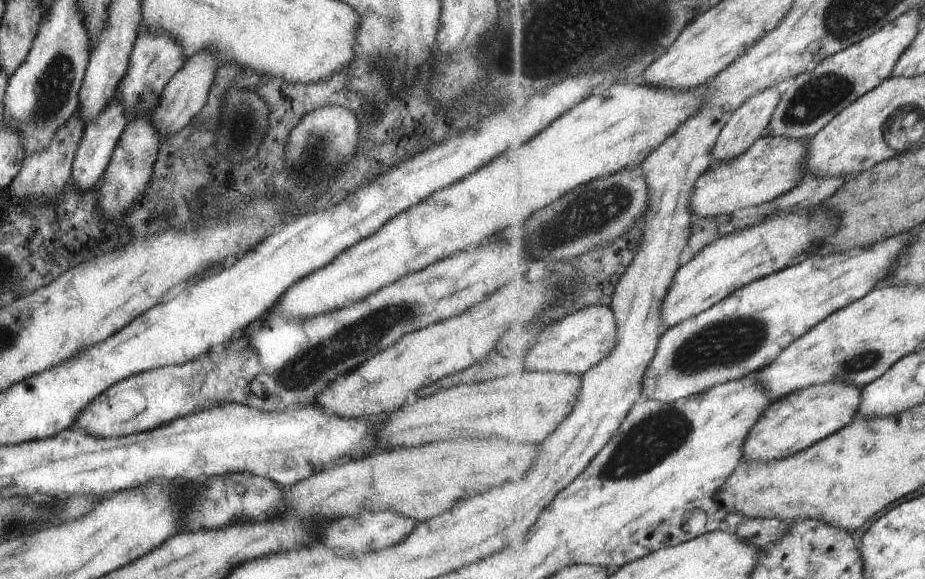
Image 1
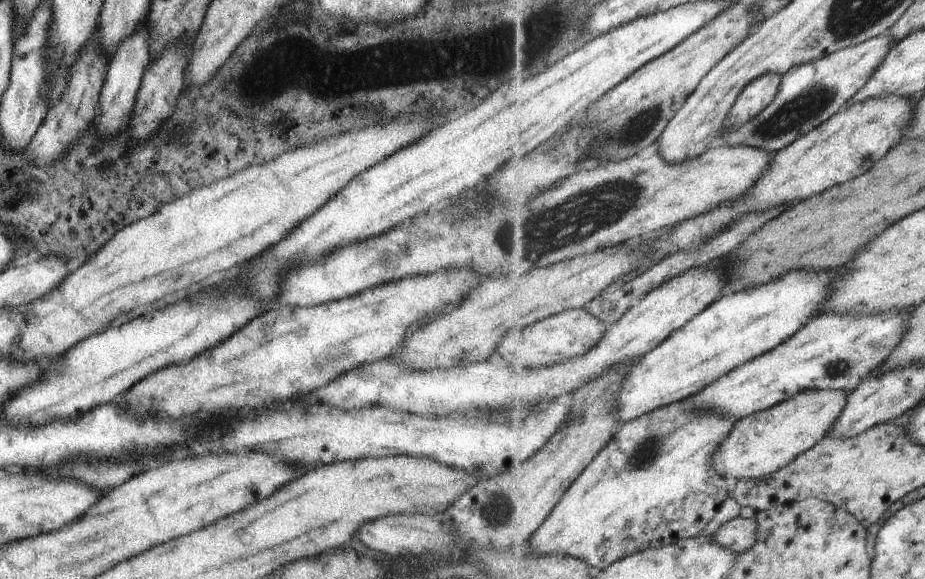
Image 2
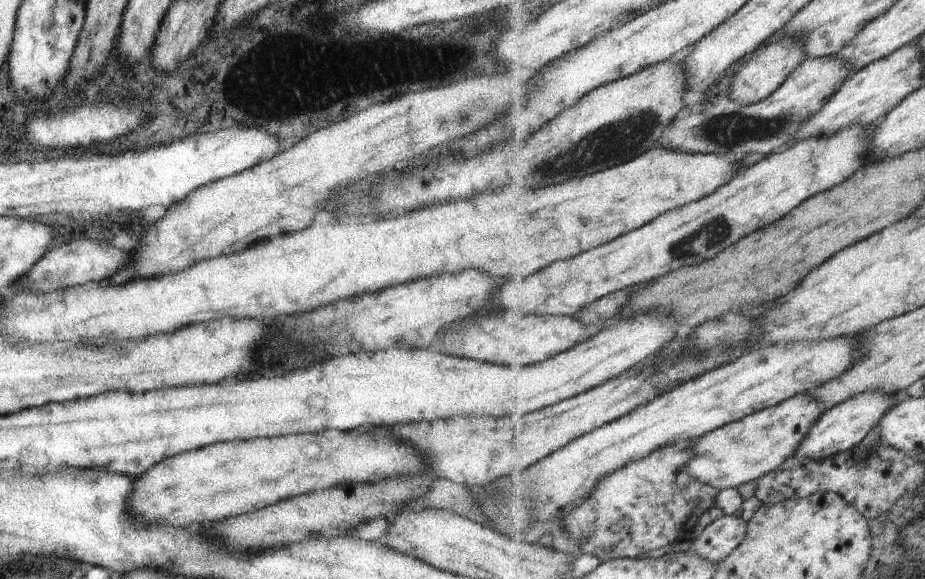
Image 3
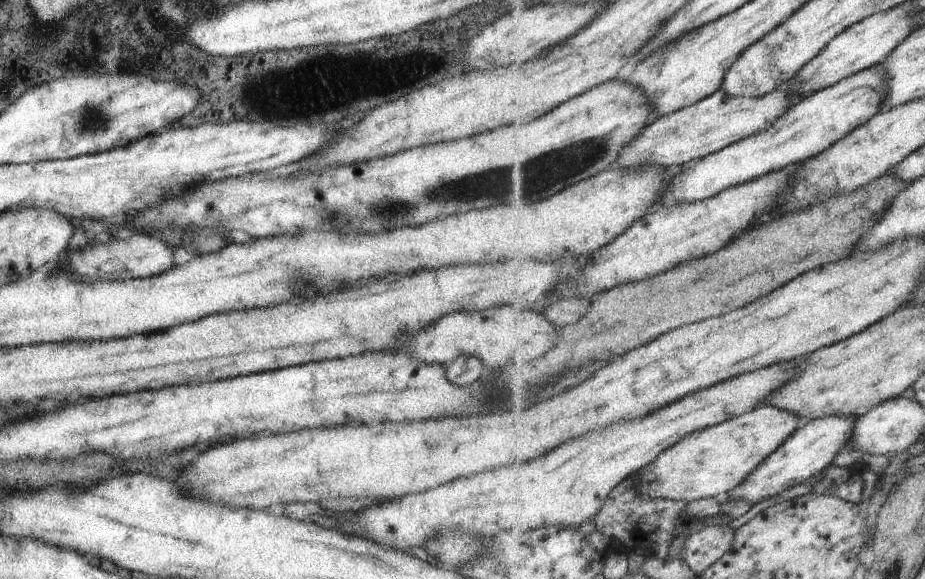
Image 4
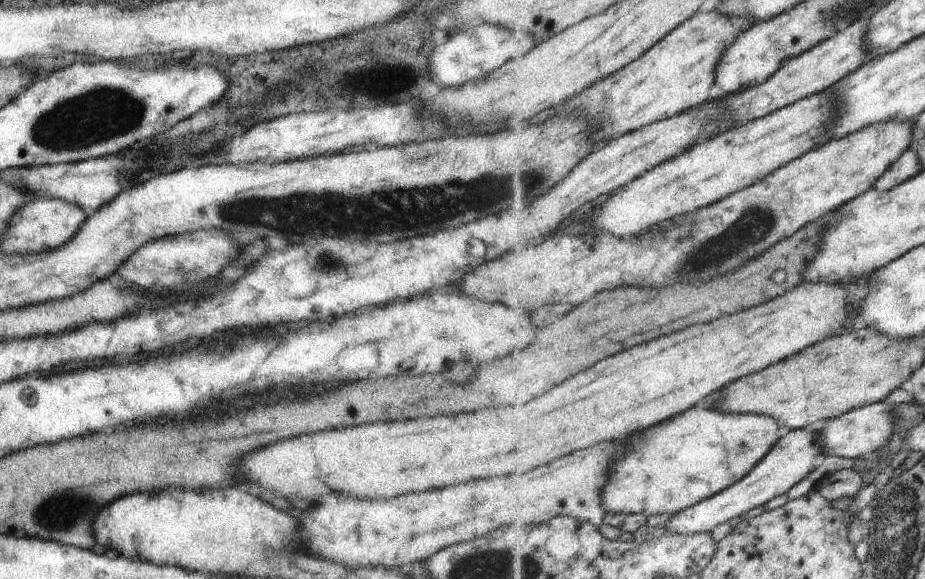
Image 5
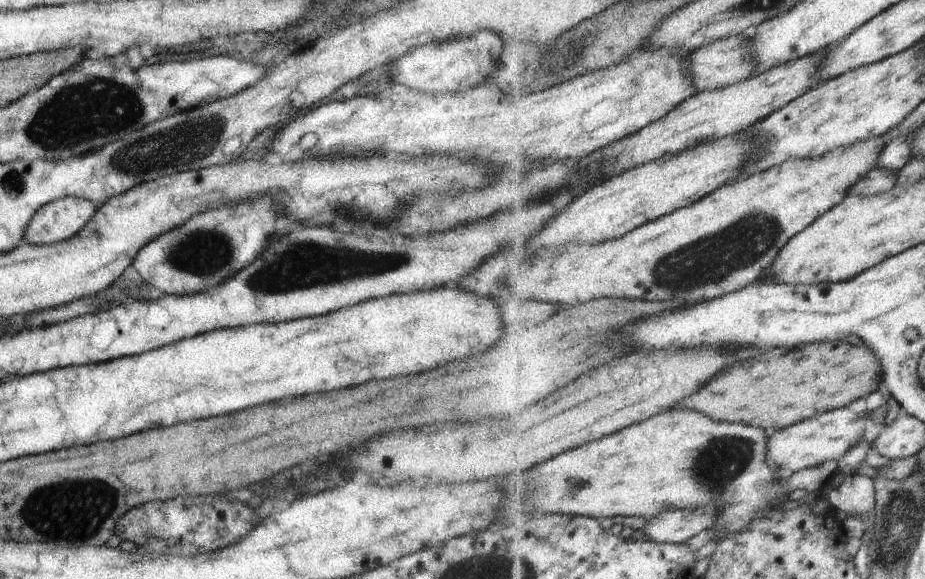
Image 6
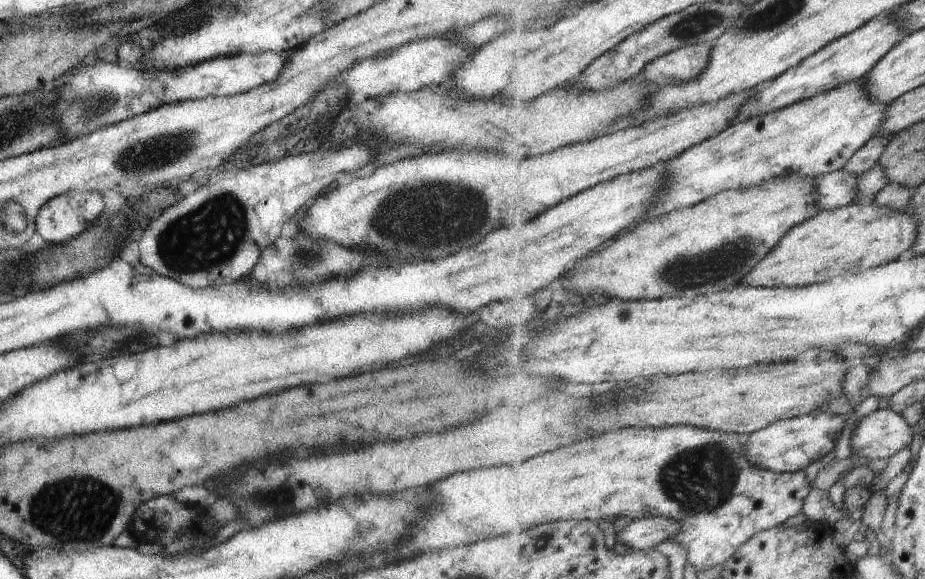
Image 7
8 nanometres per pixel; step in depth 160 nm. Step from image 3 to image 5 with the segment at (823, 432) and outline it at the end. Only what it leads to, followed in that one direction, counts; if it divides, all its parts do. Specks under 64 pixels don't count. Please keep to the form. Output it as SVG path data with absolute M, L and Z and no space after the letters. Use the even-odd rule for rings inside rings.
M816 428L790 430L778 440L771 452L745 478L726 488L722 493L702 500L684 511L679 511L665 525L666 532L680 535L710 533L715 526L731 518L737 518L753 508L759 510L763 504L771 502L773 498L787 494L793 486L809 478L809 474L815 470L825 456Z

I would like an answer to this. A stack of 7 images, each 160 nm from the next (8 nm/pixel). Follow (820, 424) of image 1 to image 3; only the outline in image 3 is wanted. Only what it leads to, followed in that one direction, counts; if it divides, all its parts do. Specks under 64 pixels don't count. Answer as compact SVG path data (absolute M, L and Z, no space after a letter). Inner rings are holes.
M813 395L794 396L777 406L746 416L737 422L704 434L692 450L688 471L699 482L722 491L758 480L777 471L784 462L795 458L813 425L827 412Z

